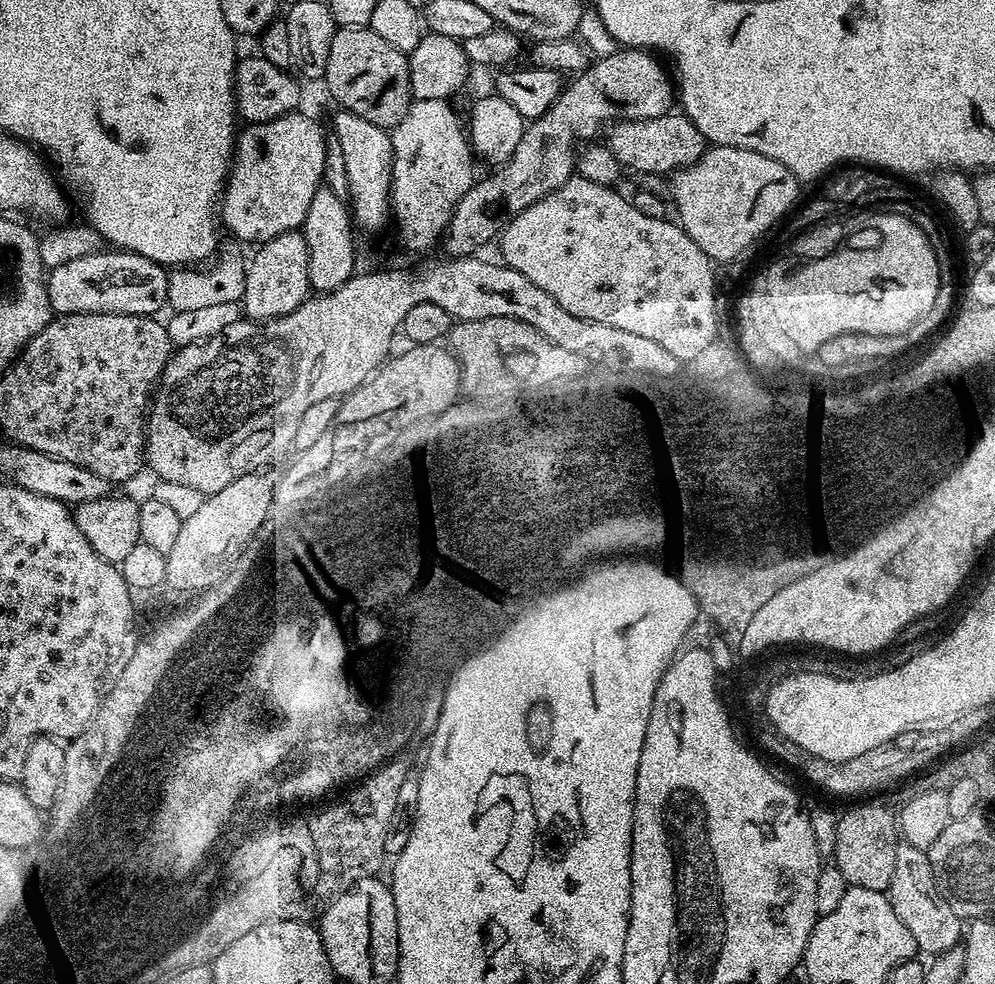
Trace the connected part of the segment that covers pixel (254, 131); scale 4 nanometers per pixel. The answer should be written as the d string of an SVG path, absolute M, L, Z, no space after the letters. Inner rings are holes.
M303 111L288 112L285 116L274 118L265 124L248 124L237 135L232 153L228 179L218 205L218 220L240 240L251 246L262 245L278 234L286 234L303 229L306 210L310 210L310 198L321 188L324 179L326 146L325 129L320 129L316 120L303 116Z

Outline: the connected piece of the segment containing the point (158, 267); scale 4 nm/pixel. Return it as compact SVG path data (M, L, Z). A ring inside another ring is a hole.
M108 250L112 252L96 252L74 258L65 264L47 273L46 283L48 297L53 313L69 316L93 312L94 314L130 314L131 316L157 315L156 311L162 309L168 302L168 273L169 269L163 264L155 264L150 258L142 258L133 252L123 250Z

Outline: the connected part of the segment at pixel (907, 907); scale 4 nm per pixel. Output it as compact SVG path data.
M900 842L896 845L894 855L896 869L894 878L890 878L886 895L890 906L894 906L894 914L898 914L898 919L902 921L902 926L910 930L917 949L921 953L929 952L929 957L935 958L946 950L957 947L962 940L962 920L954 914L954 910L950 910L950 906L942 898L936 879L932 876L927 851Z

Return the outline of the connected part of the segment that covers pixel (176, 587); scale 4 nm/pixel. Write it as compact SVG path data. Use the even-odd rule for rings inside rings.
M251 472L230 482L226 490L205 495L196 513L180 521L178 539L166 554L166 584L174 593L181 594L187 587L219 584L225 569L237 567L242 552L267 518L265 508L270 501L274 480L264 475Z

